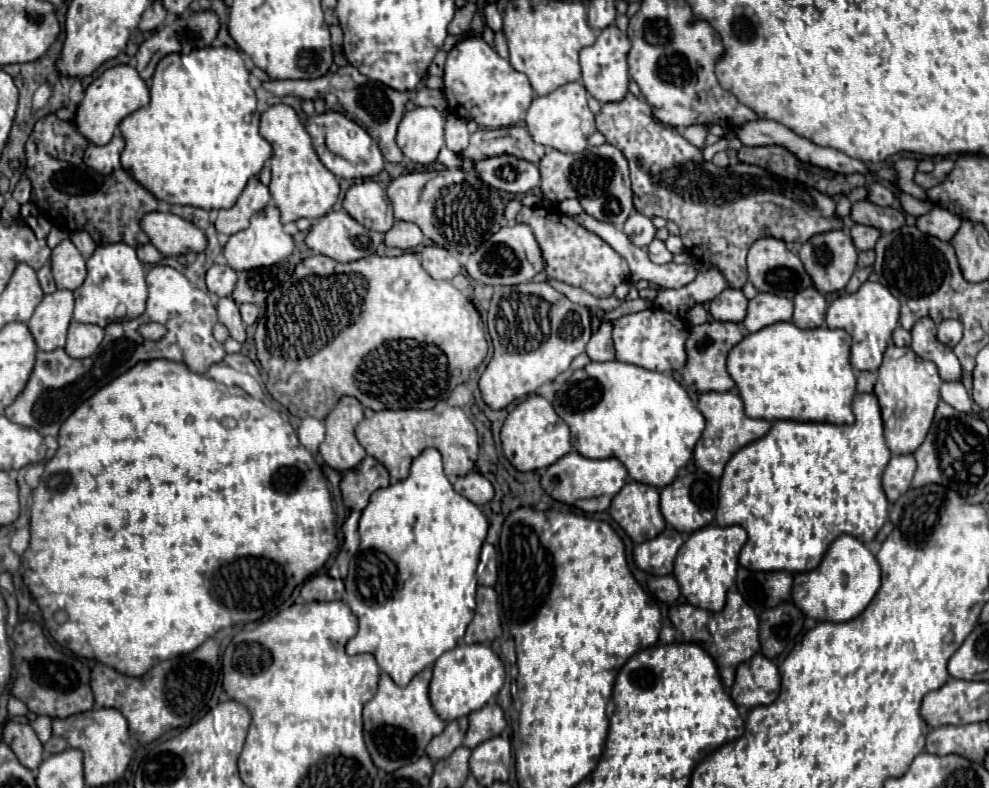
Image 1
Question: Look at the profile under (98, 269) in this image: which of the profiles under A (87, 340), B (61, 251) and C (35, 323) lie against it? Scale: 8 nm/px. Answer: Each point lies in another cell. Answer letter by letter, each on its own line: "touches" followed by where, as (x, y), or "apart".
A: touches (88, 323)
B: touches (84, 279)
C: touches (73, 305)

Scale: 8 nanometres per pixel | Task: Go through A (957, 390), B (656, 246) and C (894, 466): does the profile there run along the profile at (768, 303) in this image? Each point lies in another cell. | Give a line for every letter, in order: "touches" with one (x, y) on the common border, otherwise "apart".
A: apart
B: apart
C: apart

